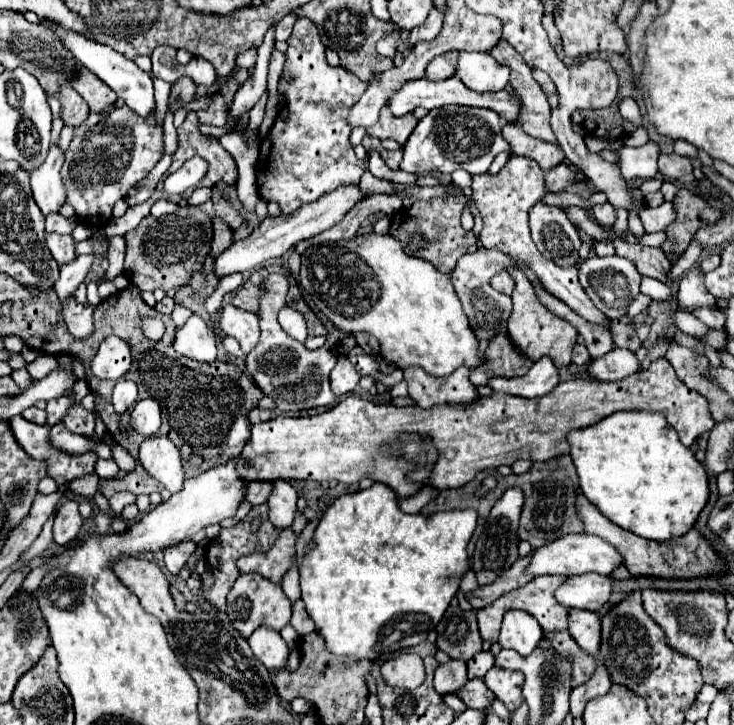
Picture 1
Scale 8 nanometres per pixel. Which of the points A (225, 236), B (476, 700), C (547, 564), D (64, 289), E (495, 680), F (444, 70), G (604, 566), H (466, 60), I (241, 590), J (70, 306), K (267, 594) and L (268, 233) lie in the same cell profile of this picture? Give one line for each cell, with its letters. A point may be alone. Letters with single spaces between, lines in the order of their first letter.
A
B
C G
D
E
F
H
I K
J
L

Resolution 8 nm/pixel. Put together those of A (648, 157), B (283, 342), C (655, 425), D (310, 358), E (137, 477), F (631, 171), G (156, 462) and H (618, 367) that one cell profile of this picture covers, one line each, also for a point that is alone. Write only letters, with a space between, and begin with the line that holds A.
A F
B D
C
E
G
H

